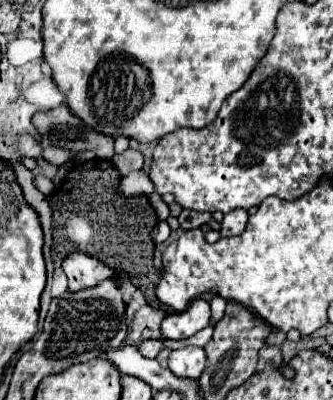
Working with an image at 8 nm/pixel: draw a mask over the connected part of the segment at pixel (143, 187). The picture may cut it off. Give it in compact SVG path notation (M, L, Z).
M133 171L121 179L117 192L120 196L128 199L149 196L153 193L153 185L151 185L151 179L147 177L145 171Z

